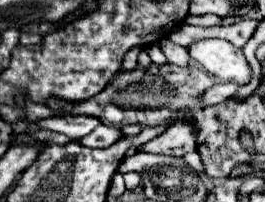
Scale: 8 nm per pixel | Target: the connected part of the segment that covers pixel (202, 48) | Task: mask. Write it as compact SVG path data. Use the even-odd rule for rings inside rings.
M195 39L187 47L187 53L207 73L223 81L249 81L249 63L245 61L241 49L235 49L223 39Z

